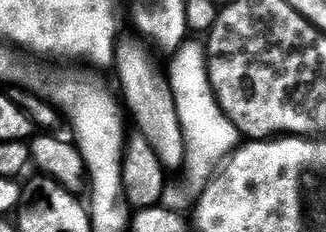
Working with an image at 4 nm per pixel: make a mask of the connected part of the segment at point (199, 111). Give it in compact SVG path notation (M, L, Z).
M187 40L171 58L173 60L170 70L168 69L168 81L172 88L173 100L176 102L176 112L180 117L181 130L184 132L184 175L186 174L187 186L186 190L168 186L162 194L160 204L166 210L183 213L193 207L193 199L196 200L202 194L203 188L210 182L219 164L238 148L242 137L215 98L210 73L207 71L205 47L199 41Z

